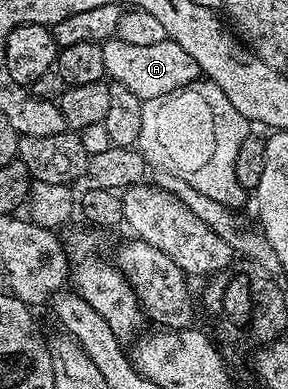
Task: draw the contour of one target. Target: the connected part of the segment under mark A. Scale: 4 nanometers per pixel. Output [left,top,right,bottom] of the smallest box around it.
[101,36,200,102]

